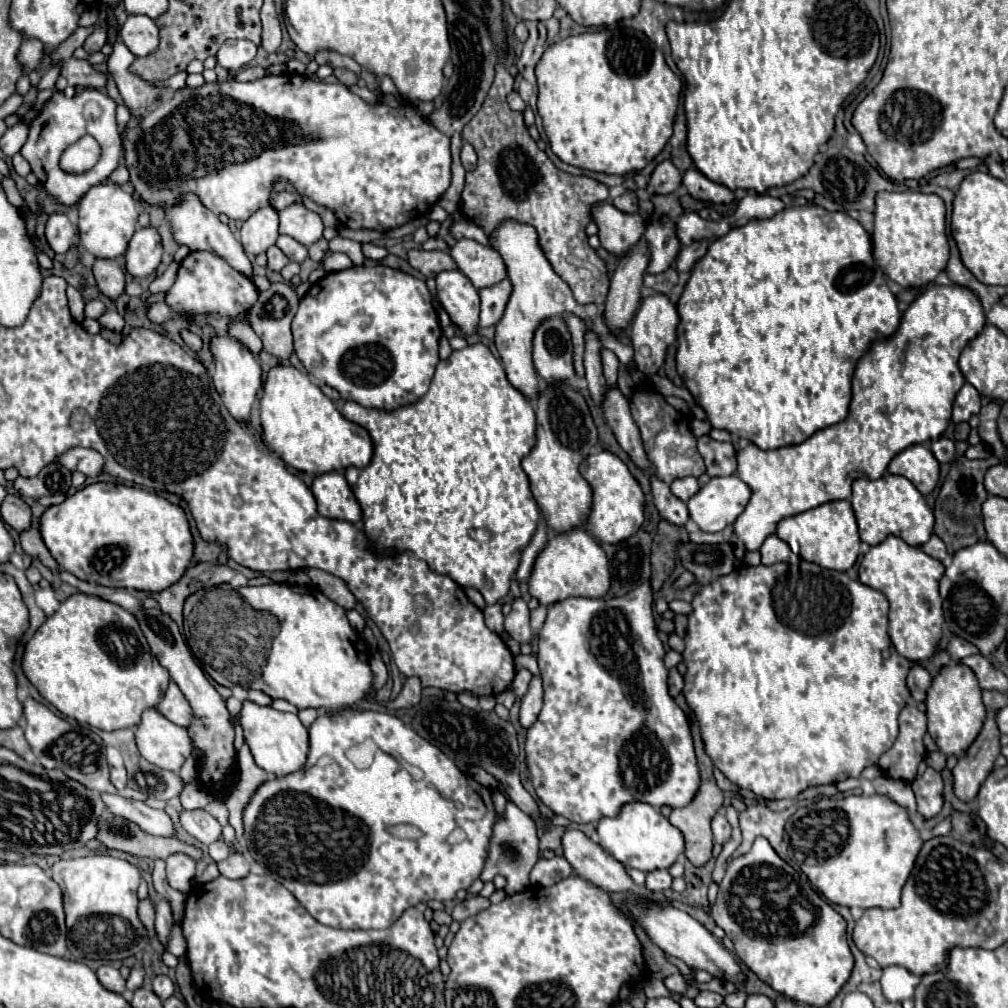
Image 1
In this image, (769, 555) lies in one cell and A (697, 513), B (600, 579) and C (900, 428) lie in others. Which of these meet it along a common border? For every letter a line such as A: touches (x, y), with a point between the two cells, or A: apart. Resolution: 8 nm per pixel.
A: apart
B: apart
C: touches (765, 539)

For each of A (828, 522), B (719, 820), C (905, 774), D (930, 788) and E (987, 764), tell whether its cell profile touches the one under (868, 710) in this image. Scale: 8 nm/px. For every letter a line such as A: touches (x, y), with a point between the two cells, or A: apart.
A: touches (824, 566)
B: apart
C: touches (898, 731)
D: apart
E: apart

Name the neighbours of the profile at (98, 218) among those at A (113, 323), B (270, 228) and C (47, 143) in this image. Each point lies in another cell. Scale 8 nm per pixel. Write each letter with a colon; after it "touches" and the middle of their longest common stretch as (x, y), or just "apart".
A: apart
B: apart
C: touches (90, 188)

